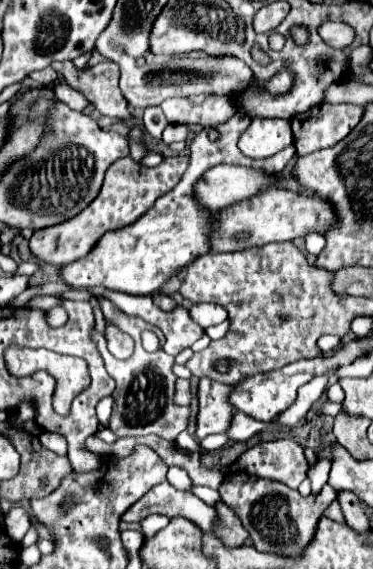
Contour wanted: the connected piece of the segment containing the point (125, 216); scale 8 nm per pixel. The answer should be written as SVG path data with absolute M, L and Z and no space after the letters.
M174 155L166 157L158 167L150 169L144 167L130 157L118 159L112 163L112 167L106 171L106 179L100 191L100 197L92 201L92 205L76 215L76 219L70 219L68 223L60 223L56 227L34 231L30 239L30 251L42 261L42 263L54 263L54 265L68 265L76 259L82 259L92 251L92 247L100 241L100 237L108 231L116 231L122 227L132 225L136 219L140 219L158 197L168 193L176 187L176 183L182 179L184 171L188 167L188 155Z

